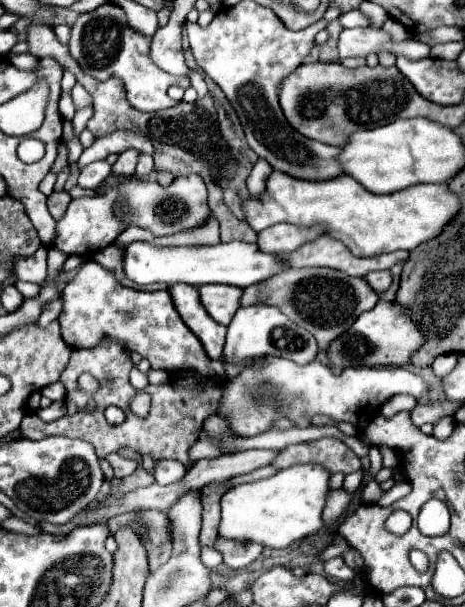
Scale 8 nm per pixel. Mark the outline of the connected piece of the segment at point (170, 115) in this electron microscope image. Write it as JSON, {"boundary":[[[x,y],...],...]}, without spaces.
{"boundary":[[[31,25],[29,33],[27,33],[27,43],[29,43],[29,53],[38,59],[51,57],[55,61],[59,61],[59,65],[63,69],[69,69],[77,83],[81,83],[93,97],[93,117],[89,119],[87,127],[91,129],[91,133],[95,137],[103,137],[109,135],[113,131],[125,129],[125,131],[133,131],[139,135],[145,135],[157,149],[157,169],[165,169],[171,171],[175,177],[179,175],[199,175],[209,191],[209,207],[213,211],[213,215],[217,217],[219,225],[221,225],[221,241],[245,241],[245,243],[255,243],[257,233],[251,231],[251,227],[247,227],[245,221],[235,219],[235,215],[229,209],[221,209],[221,193],[225,191],[225,187],[231,183],[231,179],[237,173],[237,163],[231,155],[229,145],[225,143],[221,131],[219,131],[219,123],[217,123],[217,109],[213,103],[213,97],[207,95],[203,99],[197,99],[195,103],[185,103],[181,101],[179,105],[171,107],[171,109],[163,109],[157,113],[141,113],[137,109],[133,109],[127,99],[125,99],[125,91],[123,91],[123,83],[119,83],[119,79],[107,79],[107,81],[99,81],[93,79],[91,75],[87,75],[71,57],[69,47],[63,45],[51,27],[45,25]]]}

